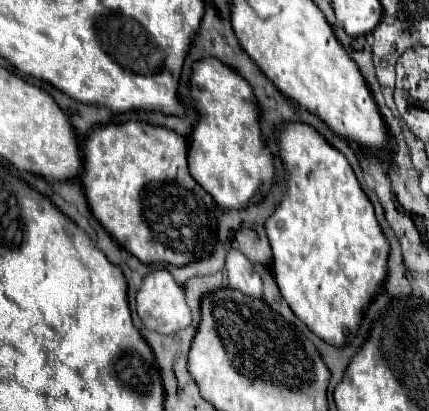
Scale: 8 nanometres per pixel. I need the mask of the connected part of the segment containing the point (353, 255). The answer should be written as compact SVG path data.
M282 122L274 138L286 168L288 186L284 198L264 224L272 246L272 272L276 284L292 312L310 332L332 346L344 346L346 336L358 328L362 310L370 304L386 278L388 242L376 222L374 206L362 192L346 156L332 148L316 128L302 122Z

